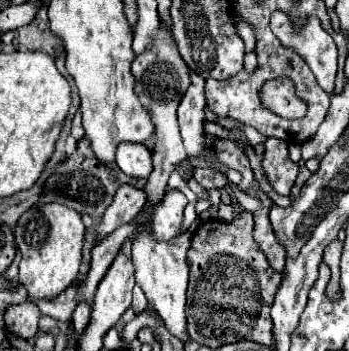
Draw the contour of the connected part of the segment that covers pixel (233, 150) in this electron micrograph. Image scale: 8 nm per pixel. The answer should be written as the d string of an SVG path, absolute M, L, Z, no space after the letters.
M216 140L214 142L214 152L218 156L218 160L228 166L228 168L234 168L242 174L242 182L236 186L242 194L246 194L250 188L256 186L256 180L254 180L254 172L248 164L248 158L246 154L242 152L240 144L232 142L232 140Z

